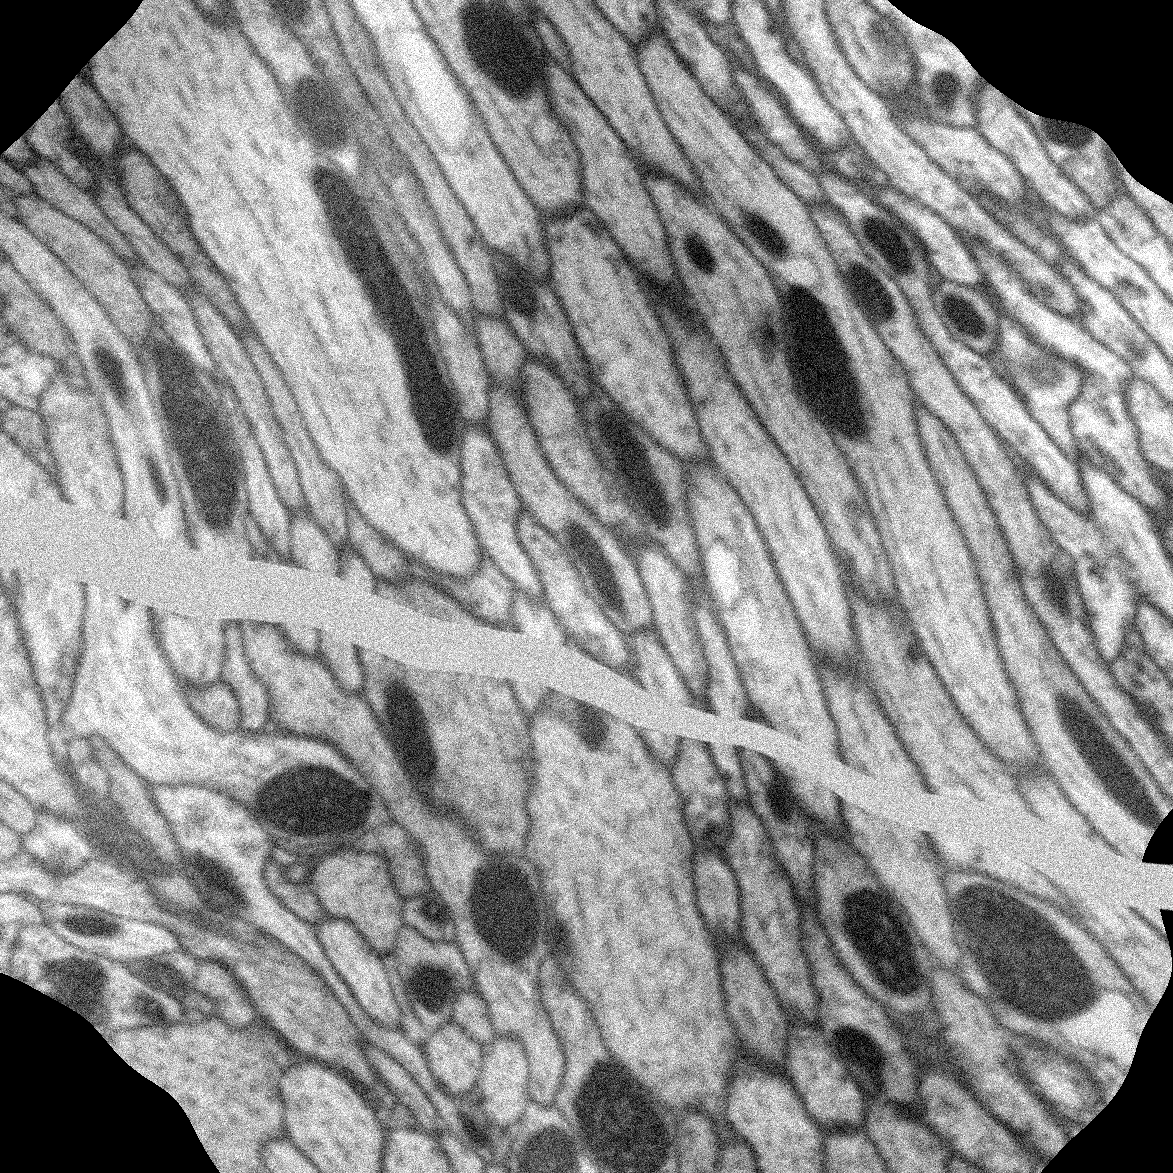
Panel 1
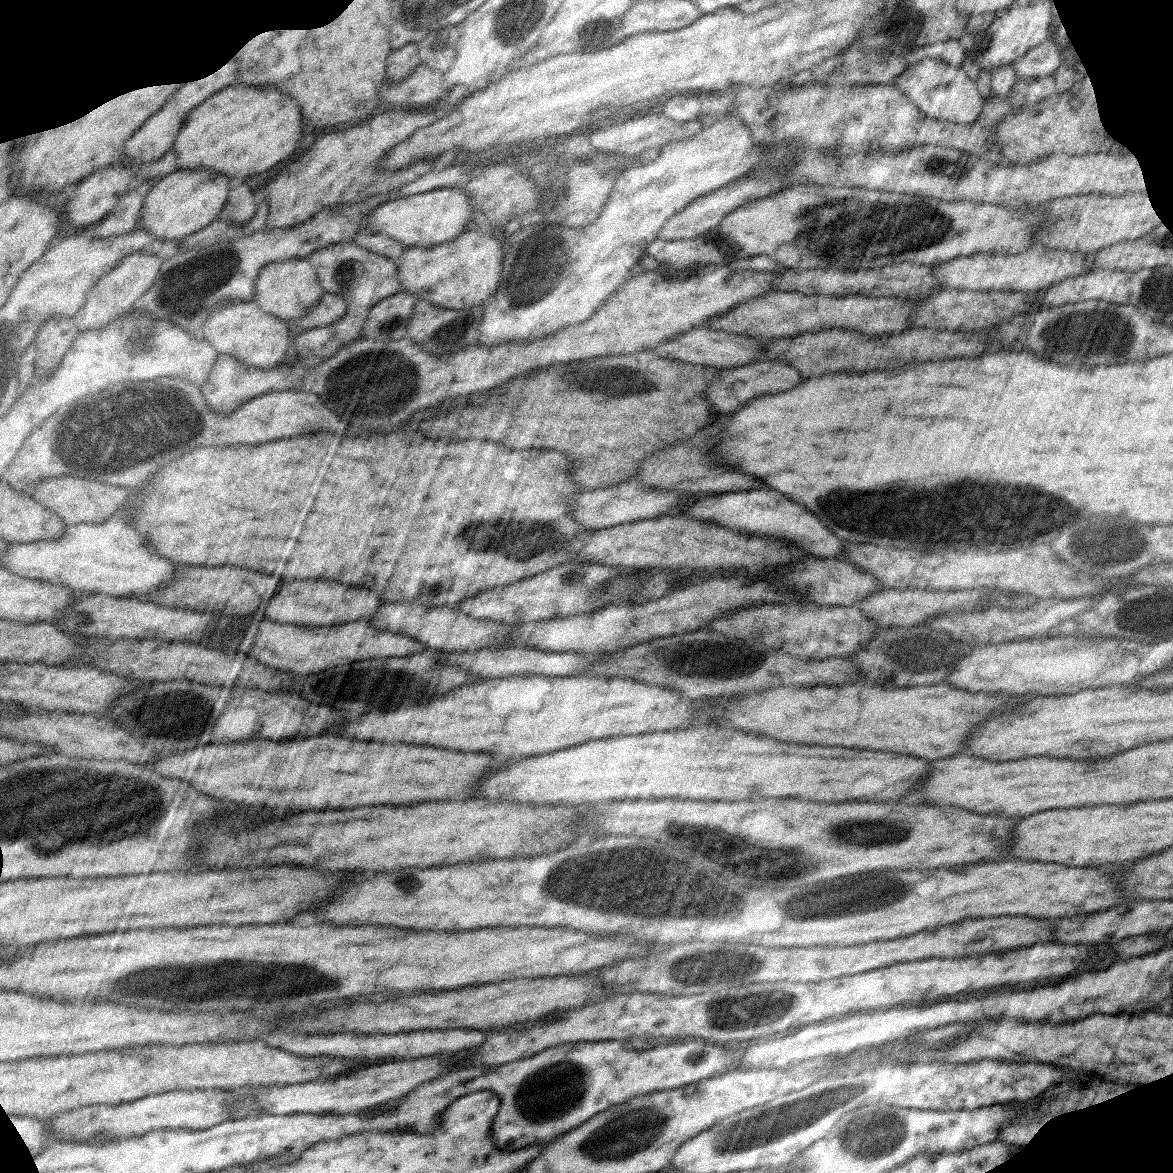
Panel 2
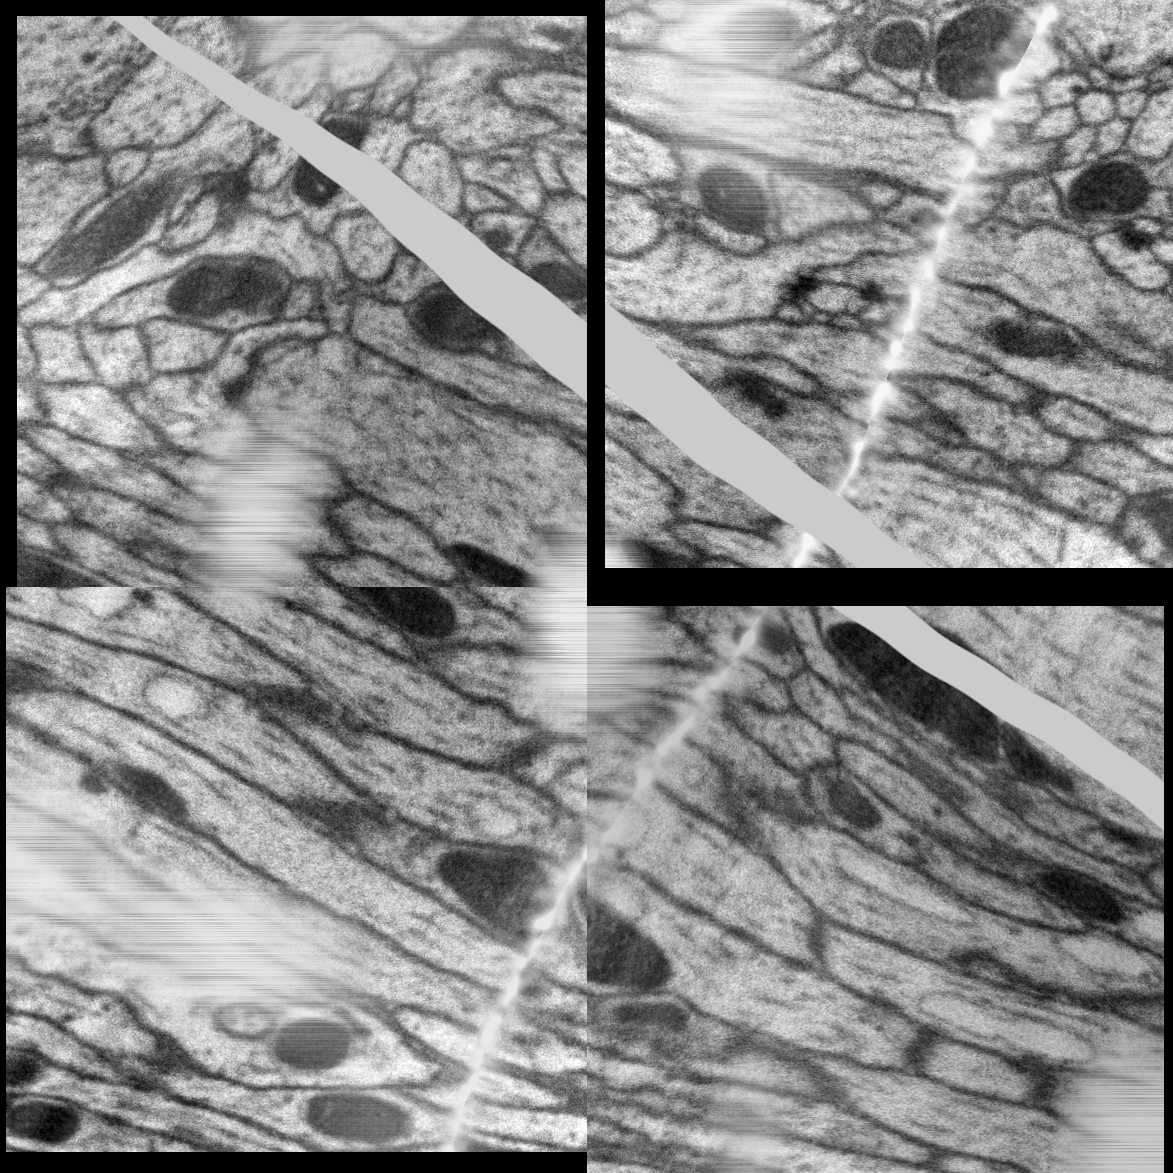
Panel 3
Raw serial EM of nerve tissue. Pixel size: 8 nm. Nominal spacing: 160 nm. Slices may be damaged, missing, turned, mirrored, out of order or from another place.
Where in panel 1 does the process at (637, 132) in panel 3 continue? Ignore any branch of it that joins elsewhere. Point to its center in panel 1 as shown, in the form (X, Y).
(363, 971)

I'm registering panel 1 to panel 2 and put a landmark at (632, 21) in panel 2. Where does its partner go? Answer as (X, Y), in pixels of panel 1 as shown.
(55, 846)

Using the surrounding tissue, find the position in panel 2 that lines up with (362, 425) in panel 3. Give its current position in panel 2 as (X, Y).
(318, 516)

